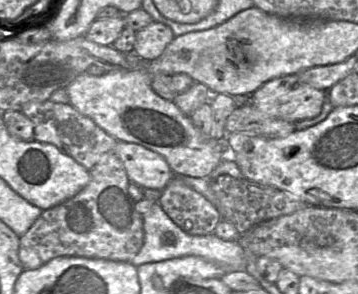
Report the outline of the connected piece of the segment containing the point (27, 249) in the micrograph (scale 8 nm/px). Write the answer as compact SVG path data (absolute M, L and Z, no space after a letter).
M115 153L105 155L90 170L89 183L74 197L42 212L40 217L19 238L19 259L24 270L35 270L56 257L84 257L114 261L130 260L140 251L144 242L143 215L135 209L129 195L130 180Z

